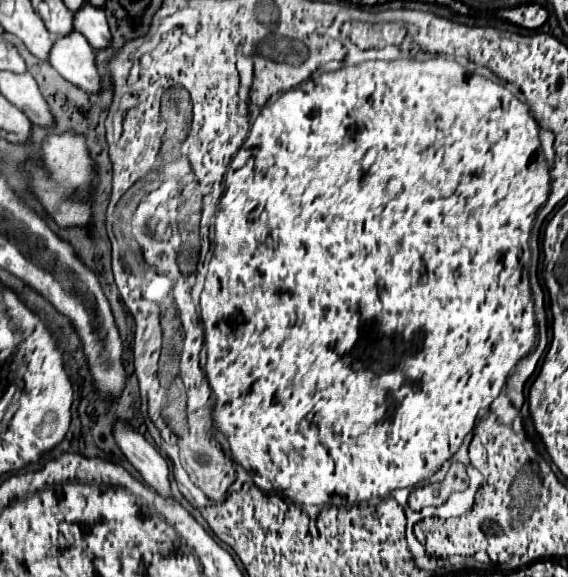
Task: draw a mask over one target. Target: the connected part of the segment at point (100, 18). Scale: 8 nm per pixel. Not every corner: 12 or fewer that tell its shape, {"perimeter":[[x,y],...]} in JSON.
{"perimeter":[[85,3],[75,13],[75,31],[95,51],[111,45],[103,9]]}

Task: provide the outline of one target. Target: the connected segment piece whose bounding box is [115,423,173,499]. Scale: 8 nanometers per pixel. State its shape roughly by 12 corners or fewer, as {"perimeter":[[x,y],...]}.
{"perimeter":[[123,423],[115,441],[165,499],[173,499],[169,467],[143,435]]}

